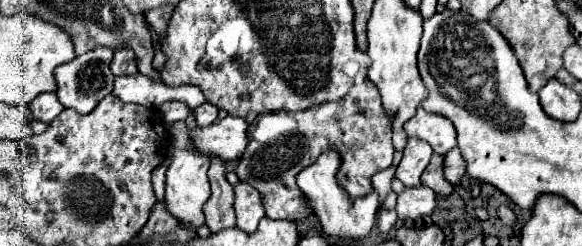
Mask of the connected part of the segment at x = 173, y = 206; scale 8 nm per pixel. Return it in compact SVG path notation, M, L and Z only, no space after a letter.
M170 123L168 131L172 131L172 135L176 135L176 147L172 149L172 163L168 167L166 173L166 197L164 197L164 205L170 211L170 215L174 219L178 219L180 227L184 229L198 229L200 225L204 225L204 203L210 197L210 181L208 181L208 167L210 167L210 159L200 159L200 155L196 155L186 143L188 139L180 133L182 127L180 123Z

